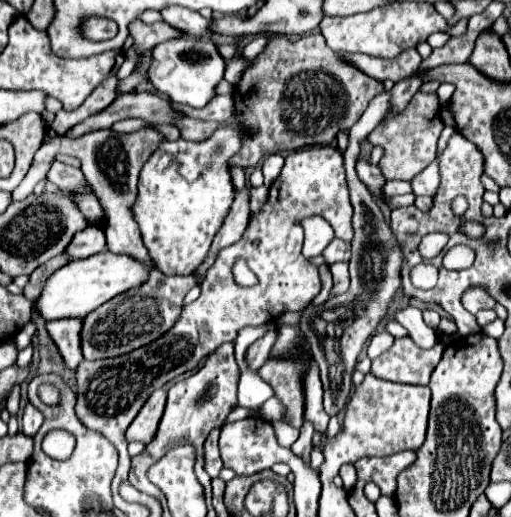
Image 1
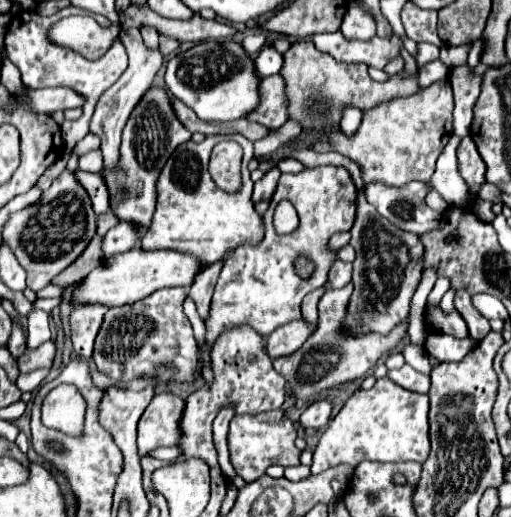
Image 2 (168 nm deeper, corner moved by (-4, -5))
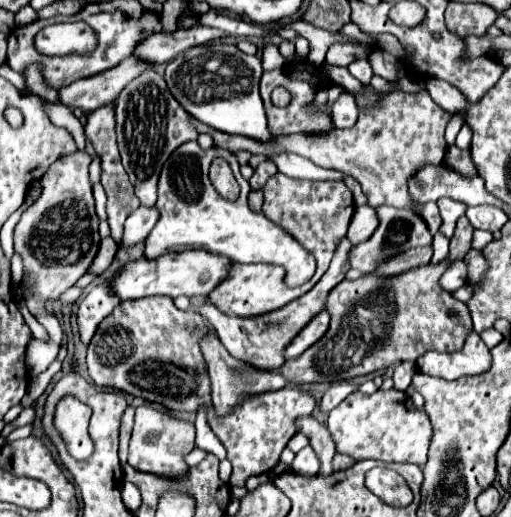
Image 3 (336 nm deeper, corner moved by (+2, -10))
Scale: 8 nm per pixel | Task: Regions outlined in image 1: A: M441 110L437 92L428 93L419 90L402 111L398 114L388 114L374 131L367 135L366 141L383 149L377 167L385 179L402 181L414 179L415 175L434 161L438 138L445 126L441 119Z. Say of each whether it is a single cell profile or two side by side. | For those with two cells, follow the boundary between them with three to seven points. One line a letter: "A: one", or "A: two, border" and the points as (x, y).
A: one

